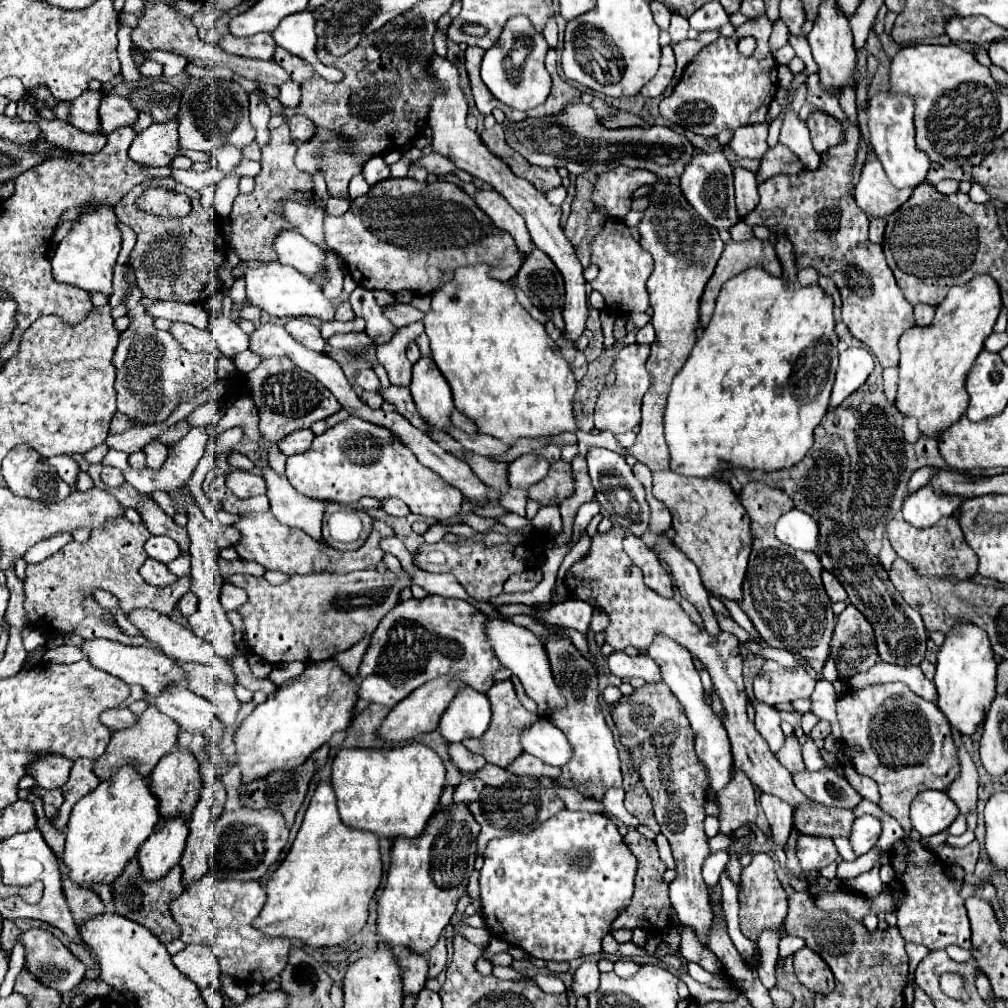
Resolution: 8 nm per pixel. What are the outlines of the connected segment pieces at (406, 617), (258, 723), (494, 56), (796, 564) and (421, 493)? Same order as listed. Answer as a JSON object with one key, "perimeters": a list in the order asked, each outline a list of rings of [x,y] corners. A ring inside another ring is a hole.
{"perimeters":[[[[425,596],[421,600],[409,598],[409,600],[401,602],[391,612],[387,612],[383,622],[371,636],[369,648],[359,666],[359,678],[361,678],[359,698],[393,708],[397,702],[401,702],[405,696],[409,696],[415,688],[423,686],[429,680],[445,676],[445,674],[457,674],[457,678],[463,678],[463,682],[467,682],[467,686],[473,686],[477,692],[485,694],[489,690],[489,686],[493,684],[495,670],[501,668],[501,662],[497,662],[495,652],[491,650],[491,644],[487,640],[485,622],[487,622],[487,616],[467,600]]],[[[333,660],[313,662],[291,684],[279,686],[273,698],[267,696],[237,728],[235,748],[243,784],[271,774],[271,770],[291,770],[301,766],[329,738],[345,730],[351,722],[351,706],[357,702],[355,682]]],[[[527,16],[509,18],[507,26],[503,28],[503,34],[499,36],[499,42],[491,46],[483,56],[481,78],[487,84],[487,88],[493,92],[493,96],[499,98],[503,104],[517,108],[517,110],[531,110],[543,104],[551,90],[551,76],[545,70],[545,62],[543,62],[547,50],[549,46],[543,34],[531,26]],[[517,48],[523,48],[523,60]]],[[[749,482],[743,486],[741,504],[751,516],[753,552],[743,582],[743,600],[739,606],[751,618],[755,630],[769,646],[785,648],[803,656],[807,664],[821,674],[829,658],[829,642],[835,626],[831,600],[827,598],[821,582],[821,562],[813,552],[789,548],[773,534],[775,522],[793,508],[793,500],[783,490]]],[[[349,416],[331,430],[325,430],[325,434],[315,436],[311,448],[303,454],[289,456],[285,474],[301,494],[317,500],[353,504],[363,496],[379,500],[399,498],[413,514],[435,520],[455,518],[461,512],[461,492],[457,488],[419,464],[413,452],[393,438],[389,430],[355,416]]]]}

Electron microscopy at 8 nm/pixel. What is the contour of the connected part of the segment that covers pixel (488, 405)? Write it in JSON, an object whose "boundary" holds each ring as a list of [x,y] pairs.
{"boundary":[[[477,264],[455,270],[455,278],[431,298],[431,310],[423,322],[425,334],[431,340],[433,360],[451,386],[455,408],[467,418],[473,418],[479,434],[489,434],[511,446],[519,438],[551,438],[575,430],[573,400],[577,382],[571,366],[561,356],[559,346],[549,338],[545,326],[533,320],[517,302],[511,286],[493,280],[489,268]]]}

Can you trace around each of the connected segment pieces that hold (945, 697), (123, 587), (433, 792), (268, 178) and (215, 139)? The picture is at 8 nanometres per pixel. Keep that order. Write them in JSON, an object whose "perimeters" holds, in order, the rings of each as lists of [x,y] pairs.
{"perimeters":[[[[961,624],[945,636],[945,642],[937,654],[935,684],[937,704],[949,718],[953,730],[961,734],[973,734],[983,724],[995,698],[995,668],[997,664],[993,662],[993,650],[989,646],[987,634],[981,628],[973,624]]],[[[115,518],[115,522],[107,522],[107,526],[103,526],[103,530],[91,530],[91,536],[89,536],[87,542],[83,542],[83,544],[81,542],[69,542],[57,554],[45,558],[39,564],[27,566],[27,578],[25,578],[25,610],[27,610],[27,616],[29,616],[31,624],[33,626],[43,626],[47,630],[57,630],[57,632],[75,628],[87,616],[83,612],[81,602],[83,602],[83,596],[85,594],[91,594],[93,588],[103,588],[103,590],[111,592],[113,596],[117,596],[119,598],[119,604],[121,604],[121,610],[125,614],[129,614],[135,608],[151,608],[151,610],[157,610],[161,614],[171,614],[171,610],[177,604],[177,600],[183,594],[189,592],[191,578],[177,580],[175,582],[175,590],[173,590],[173,586],[155,588],[155,586],[145,584],[145,580],[139,574],[139,568],[147,560],[147,554],[143,550],[143,544],[149,540],[149,536],[151,534],[145,528],[145,522],[133,524],[127,518]]],[[[407,744],[389,750],[339,750],[331,768],[331,786],[337,796],[341,822],[355,830],[373,832],[379,840],[393,840],[397,836],[417,838],[417,834],[425,830],[429,818],[437,810],[445,782],[445,766],[441,758],[429,746],[423,744]]],[[[287,124],[271,130],[271,138],[267,146],[261,148],[261,172],[255,176],[255,190],[251,194],[239,194],[233,202],[233,210],[229,214],[231,224],[233,224],[229,246],[235,248],[237,256],[243,262],[249,262],[249,260],[275,262],[277,260],[277,254],[273,248],[275,234],[279,234],[279,230],[295,228],[283,218],[283,208],[279,202],[287,200],[289,194],[293,192],[311,192],[315,188],[313,178],[305,176],[305,172],[295,168],[293,164],[295,152],[297,152],[297,146],[291,138]]],[[[193,78],[183,86],[183,102],[179,106],[179,146],[191,150],[211,152],[215,146],[233,144],[243,148],[253,142],[255,130],[251,130],[251,122],[247,118],[249,110],[249,94],[247,90],[233,80],[221,78]]]]}

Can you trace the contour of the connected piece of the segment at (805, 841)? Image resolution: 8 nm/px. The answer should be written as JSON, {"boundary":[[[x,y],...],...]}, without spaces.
{"boundary":[[[800,835],[795,842],[795,854],[801,862],[801,868],[805,872],[821,870],[837,860],[839,852],[831,838],[819,838],[819,836]]]}

